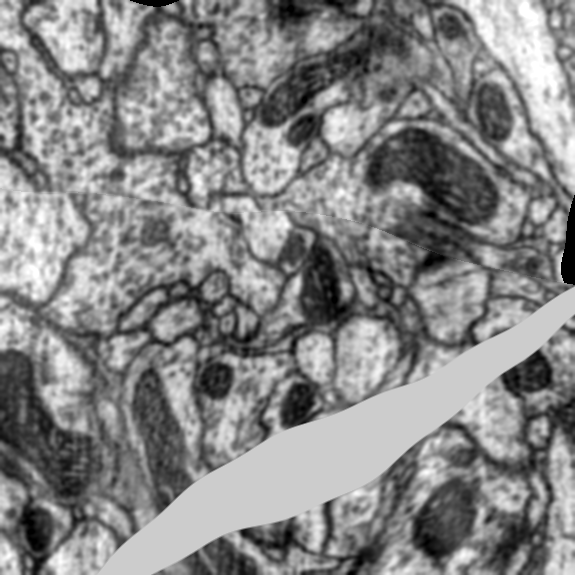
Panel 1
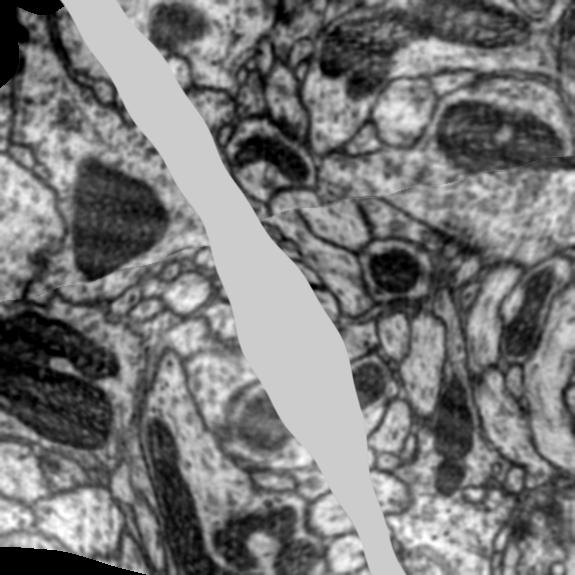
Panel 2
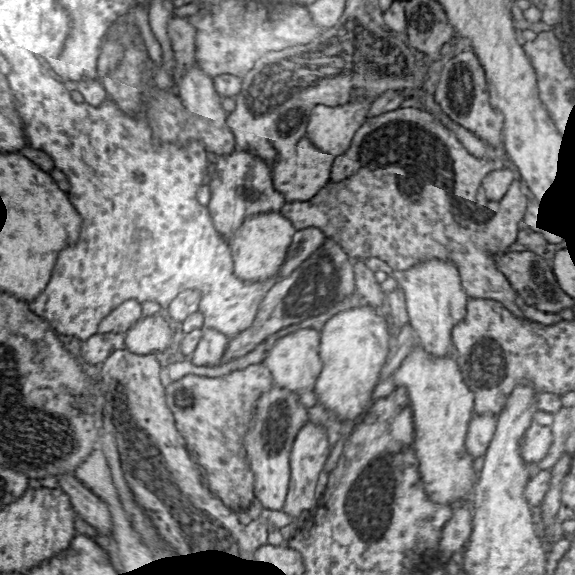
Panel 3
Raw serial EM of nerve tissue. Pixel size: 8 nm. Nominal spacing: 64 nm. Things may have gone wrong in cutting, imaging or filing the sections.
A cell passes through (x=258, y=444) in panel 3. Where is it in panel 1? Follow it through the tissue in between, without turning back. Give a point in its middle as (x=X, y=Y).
(x=292, y=402)

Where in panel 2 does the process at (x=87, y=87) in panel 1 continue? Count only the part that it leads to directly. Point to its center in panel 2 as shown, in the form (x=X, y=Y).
(x=105, y=93)

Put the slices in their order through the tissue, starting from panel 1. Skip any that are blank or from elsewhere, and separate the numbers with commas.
1, 3, 2

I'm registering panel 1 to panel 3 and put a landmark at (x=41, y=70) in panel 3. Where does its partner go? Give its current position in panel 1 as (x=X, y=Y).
(x=46, y=69)

